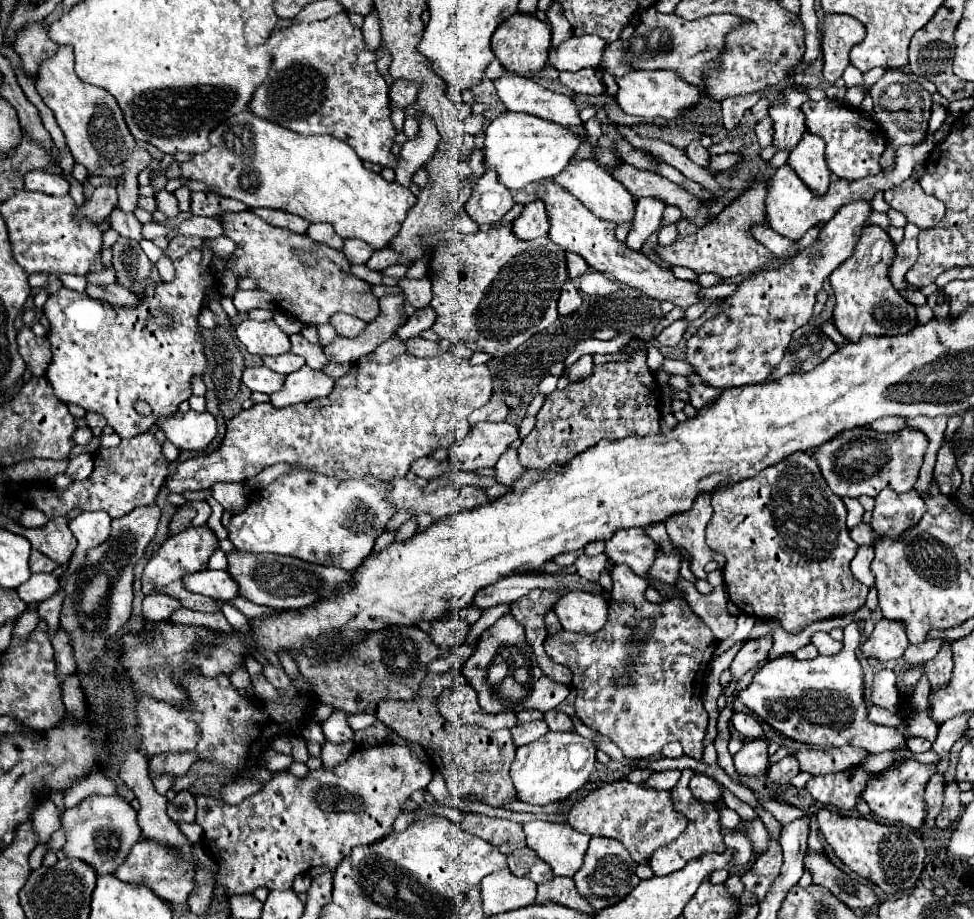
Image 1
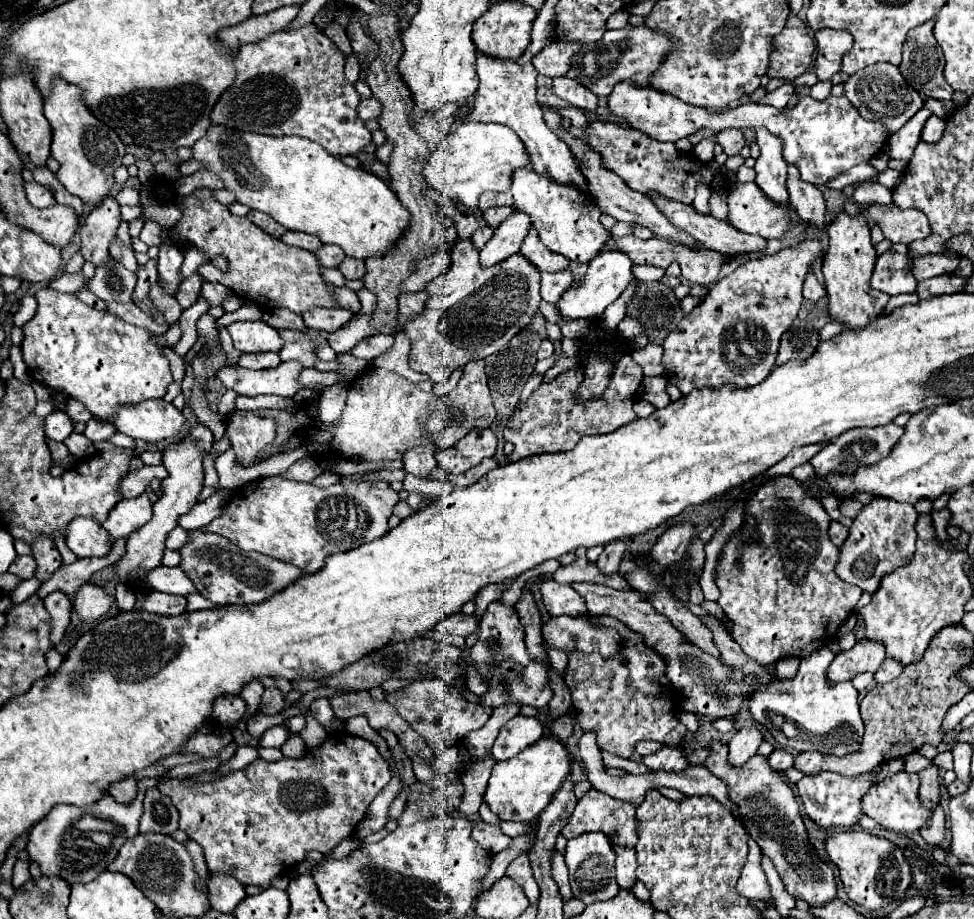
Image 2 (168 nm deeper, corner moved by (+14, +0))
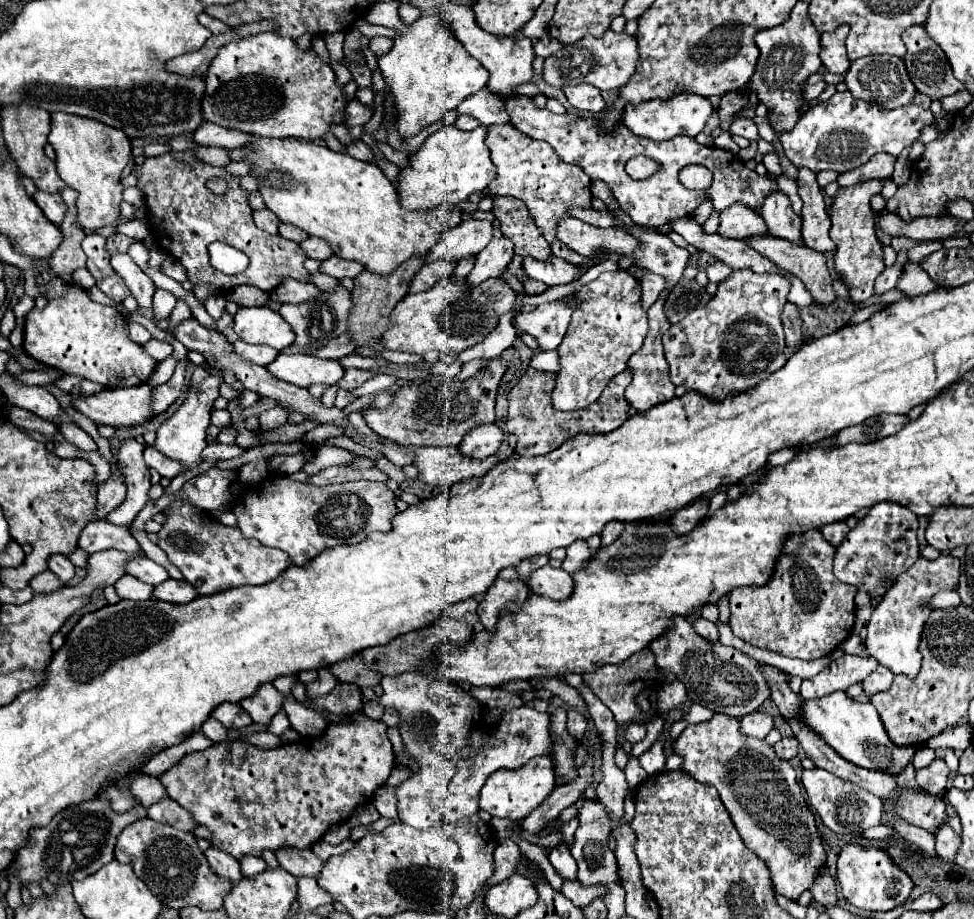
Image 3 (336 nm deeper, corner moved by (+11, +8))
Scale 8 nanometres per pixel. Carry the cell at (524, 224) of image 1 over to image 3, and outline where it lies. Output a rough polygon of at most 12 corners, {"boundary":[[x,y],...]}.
{"boundary":[[491,239],[477,255],[469,285],[499,277],[515,251],[511,239]]}

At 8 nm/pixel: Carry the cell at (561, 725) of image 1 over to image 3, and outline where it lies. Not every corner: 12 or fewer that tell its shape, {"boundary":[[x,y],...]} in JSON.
{"boundary":[[579,711],[567,713],[569,733],[581,741],[587,717]]}

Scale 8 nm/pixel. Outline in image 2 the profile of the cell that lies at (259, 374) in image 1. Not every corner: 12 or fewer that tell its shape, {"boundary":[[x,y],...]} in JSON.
{"boundary":[[298,361],[274,369],[218,369],[240,395],[292,397],[300,391]]}

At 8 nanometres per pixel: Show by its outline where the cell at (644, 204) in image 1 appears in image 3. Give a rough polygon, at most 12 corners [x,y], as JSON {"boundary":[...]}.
{"boundary":[[563,297],[521,313],[519,329],[557,349],[577,299]]}

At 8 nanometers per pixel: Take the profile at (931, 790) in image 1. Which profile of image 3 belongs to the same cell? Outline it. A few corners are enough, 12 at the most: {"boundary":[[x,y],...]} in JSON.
{"boundary":[[943,759],[917,769],[915,779],[929,795],[947,787],[949,767]]}

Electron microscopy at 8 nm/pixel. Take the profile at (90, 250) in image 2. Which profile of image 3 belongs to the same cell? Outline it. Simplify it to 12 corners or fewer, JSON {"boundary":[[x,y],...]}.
{"boundary":[[87,235],[83,251],[87,269],[95,279],[113,273],[107,239]]}

